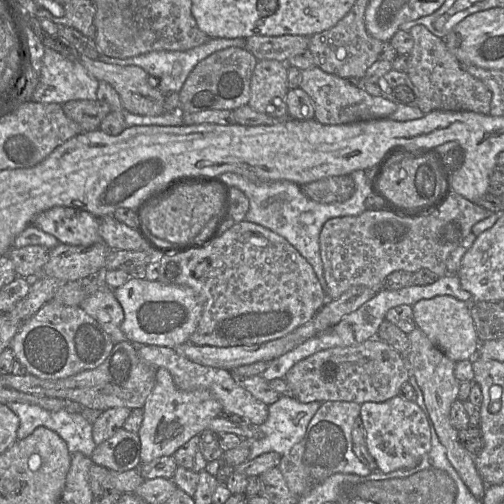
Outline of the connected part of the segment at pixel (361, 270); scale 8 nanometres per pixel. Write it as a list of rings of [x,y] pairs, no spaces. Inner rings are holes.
[[[452,191],[446,202],[437,211],[419,218],[401,217],[381,209],[366,209],[357,216],[335,217],[327,220],[319,236],[327,298],[329,300],[337,299],[355,286],[364,286],[379,292],[385,288],[386,278],[395,271],[415,273],[420,269],[428,269],[438,277],[448,275],[446,262],[450,253],[462,244],[476,223],[492,214],[491,211]]]

